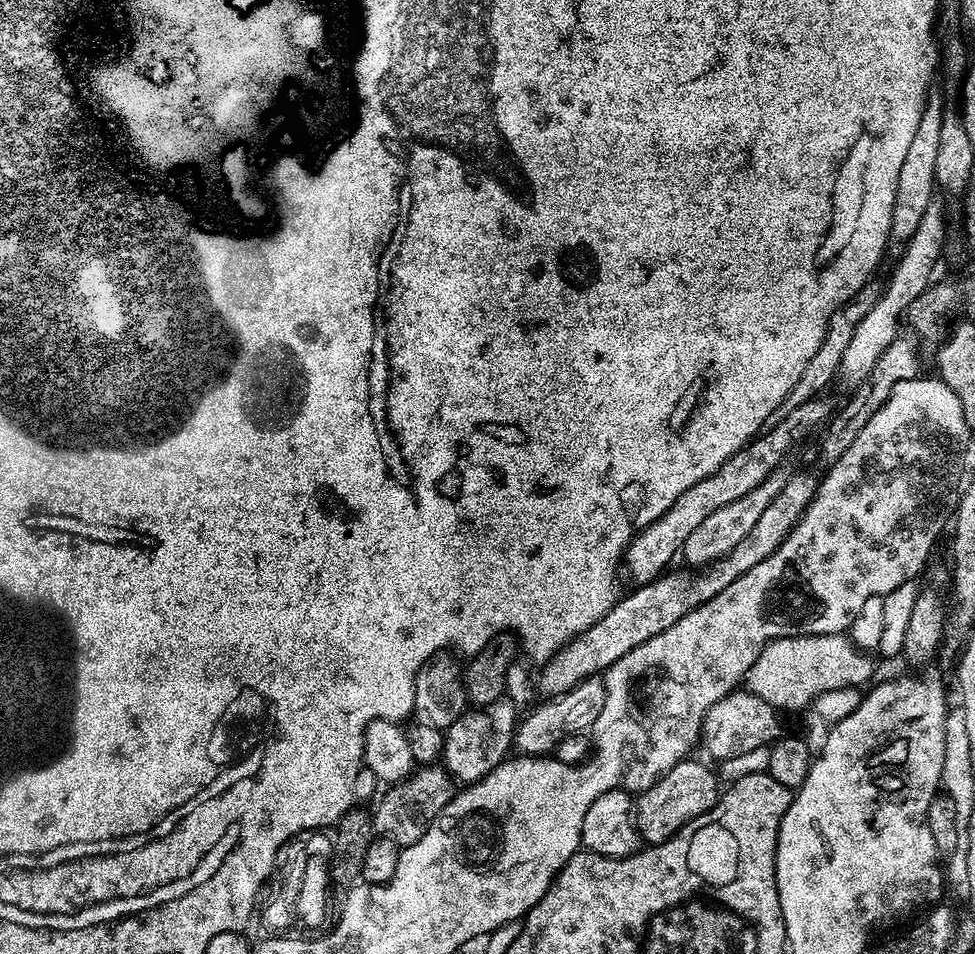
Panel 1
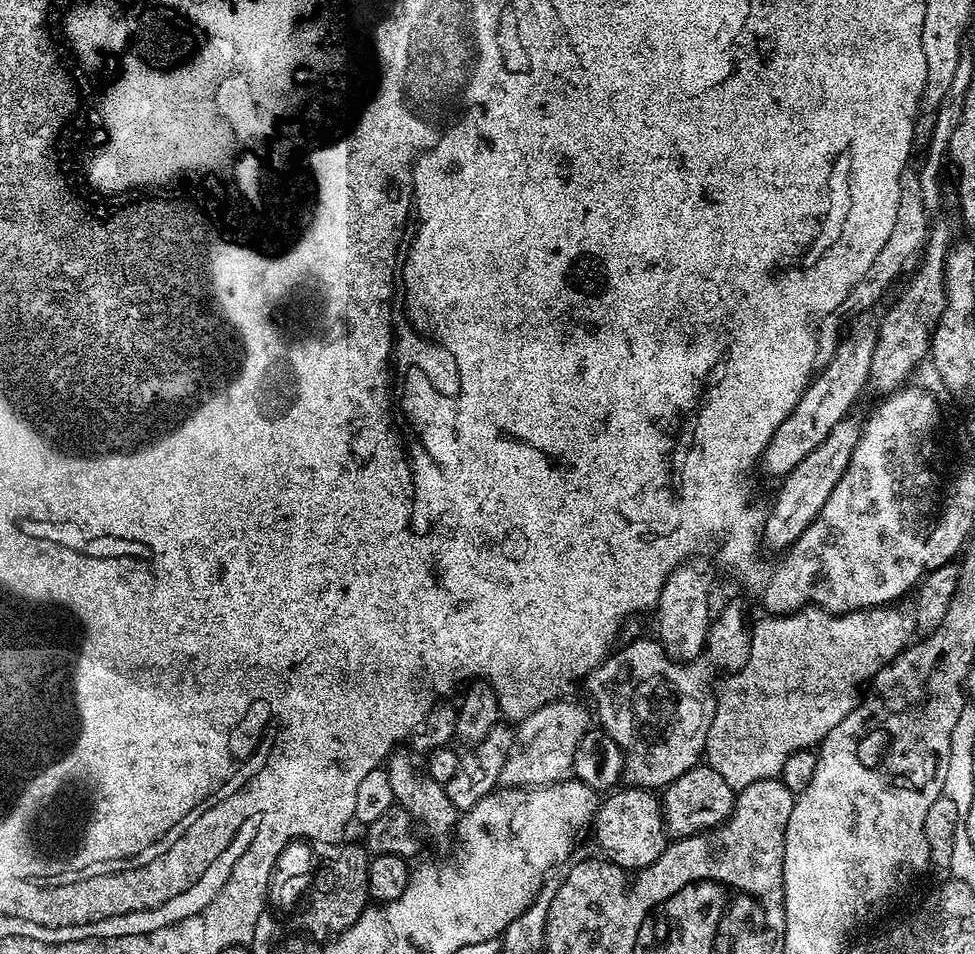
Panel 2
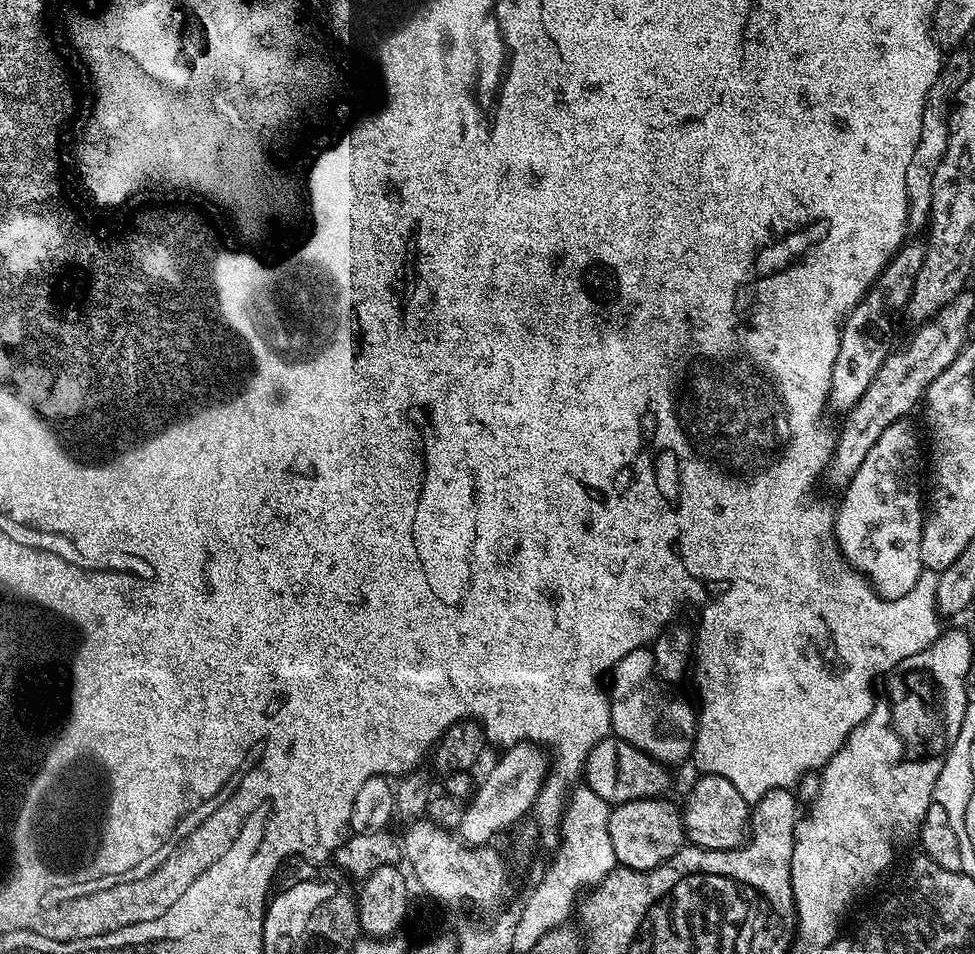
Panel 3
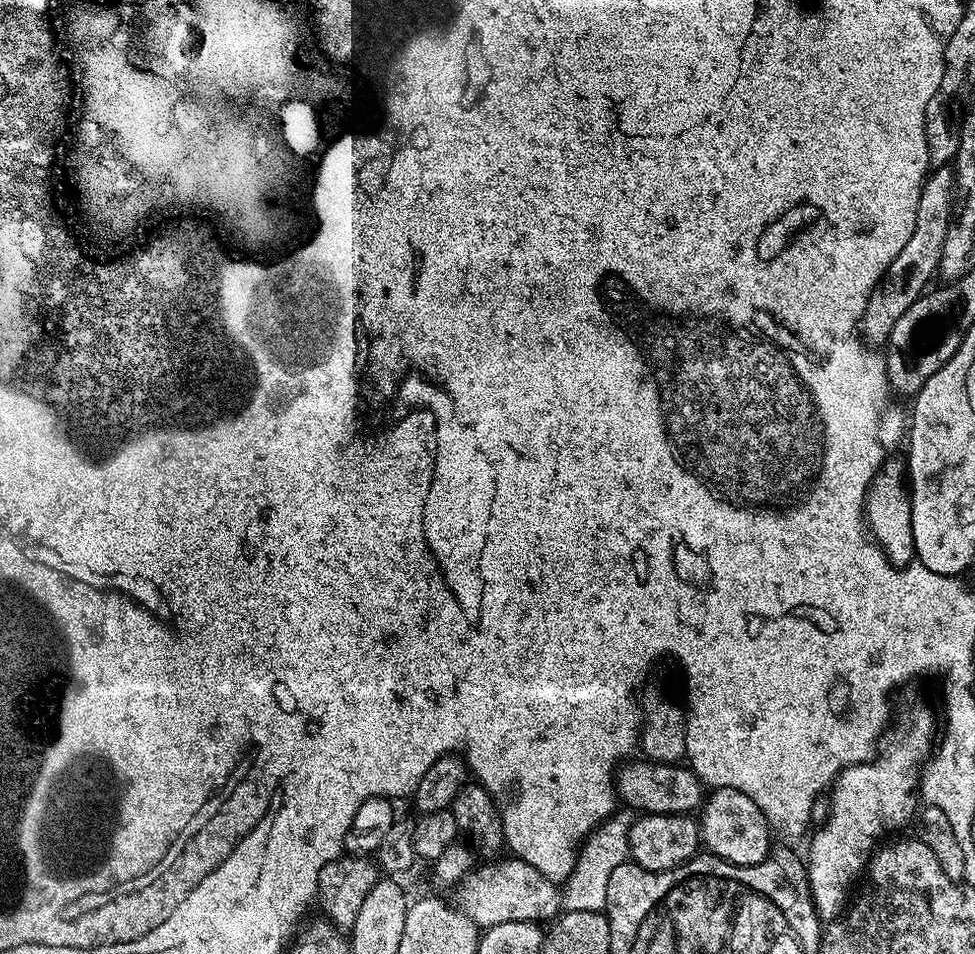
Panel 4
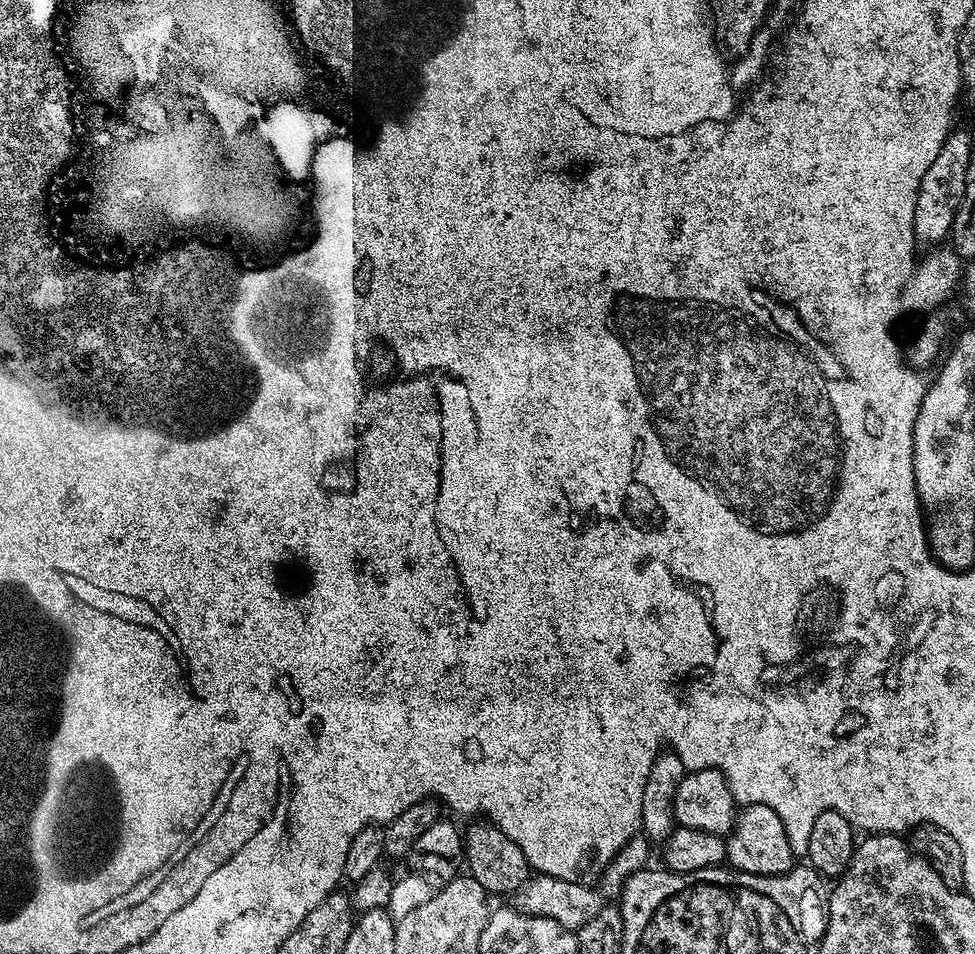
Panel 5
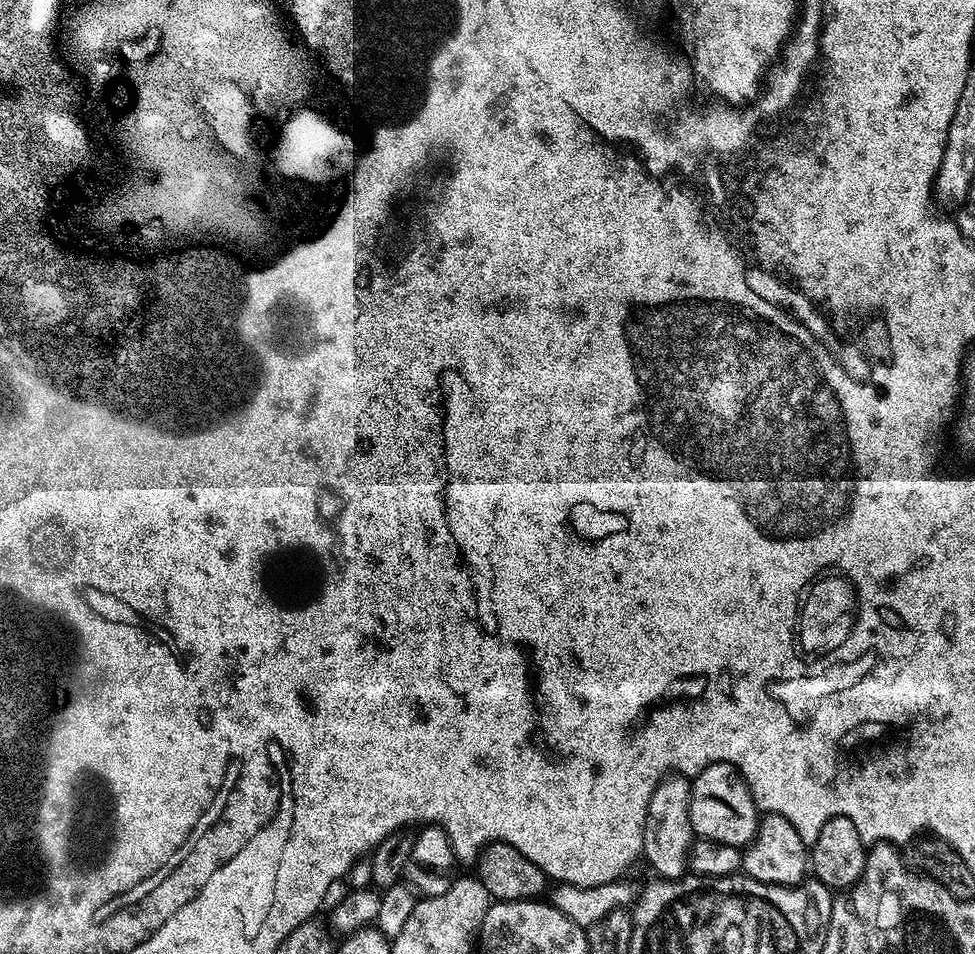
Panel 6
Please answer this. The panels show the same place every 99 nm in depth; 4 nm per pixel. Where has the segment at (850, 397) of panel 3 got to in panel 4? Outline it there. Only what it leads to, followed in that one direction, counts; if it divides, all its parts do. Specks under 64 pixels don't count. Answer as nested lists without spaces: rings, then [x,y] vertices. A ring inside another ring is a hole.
[[[951,167],[932,168],[929,171],[920,197],[918,210],[914,214],[914,231],[906,238],[906,246],[898,253],[898,258],[890,262],[880,285],[872,292],[864,317],[860,320],[859,335],[872,346],[887,345],[890,334],[894,330],[894,322],[910,310],[910,306],[924,295],[929,287],[928,279],[940,271],[942,245],[946,243],[946,230],[952,221],[952,203],[956,201],[956,174]]]

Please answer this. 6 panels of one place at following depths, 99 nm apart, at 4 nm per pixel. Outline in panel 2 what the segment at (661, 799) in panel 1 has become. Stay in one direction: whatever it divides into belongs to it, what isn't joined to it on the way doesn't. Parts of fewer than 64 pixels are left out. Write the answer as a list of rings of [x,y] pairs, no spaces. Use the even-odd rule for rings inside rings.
[[[697,766],[683,769],[677,775],[673,784],[662,792],[662,807],[664,809],[664,826],[669,837],[699,836],[716,830],[732,815],[736,807],[734,790],[718,774],[718,770],[707,766]]]

